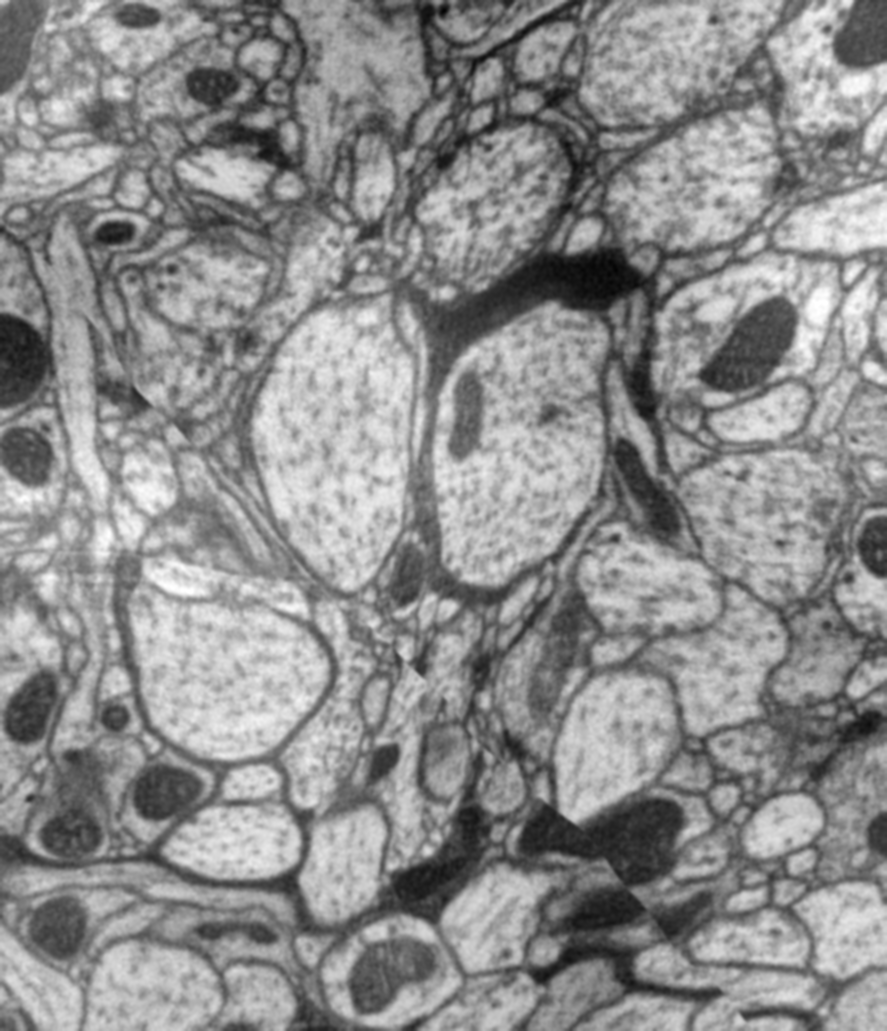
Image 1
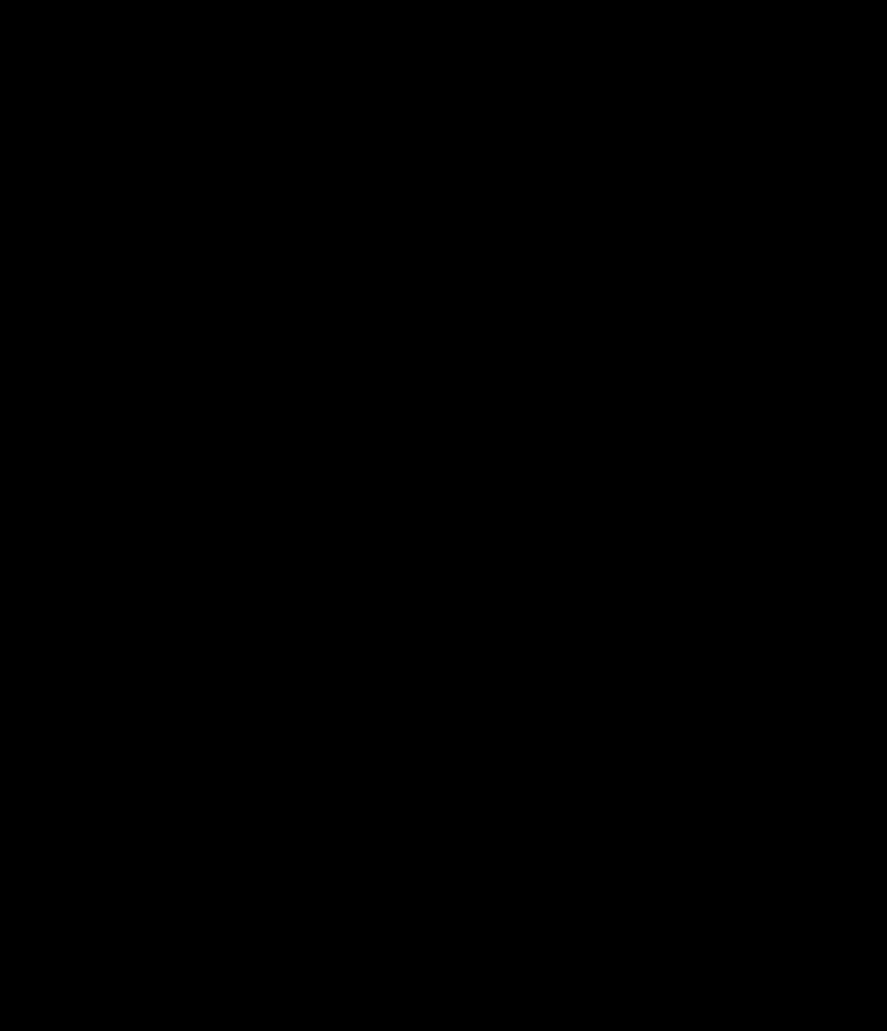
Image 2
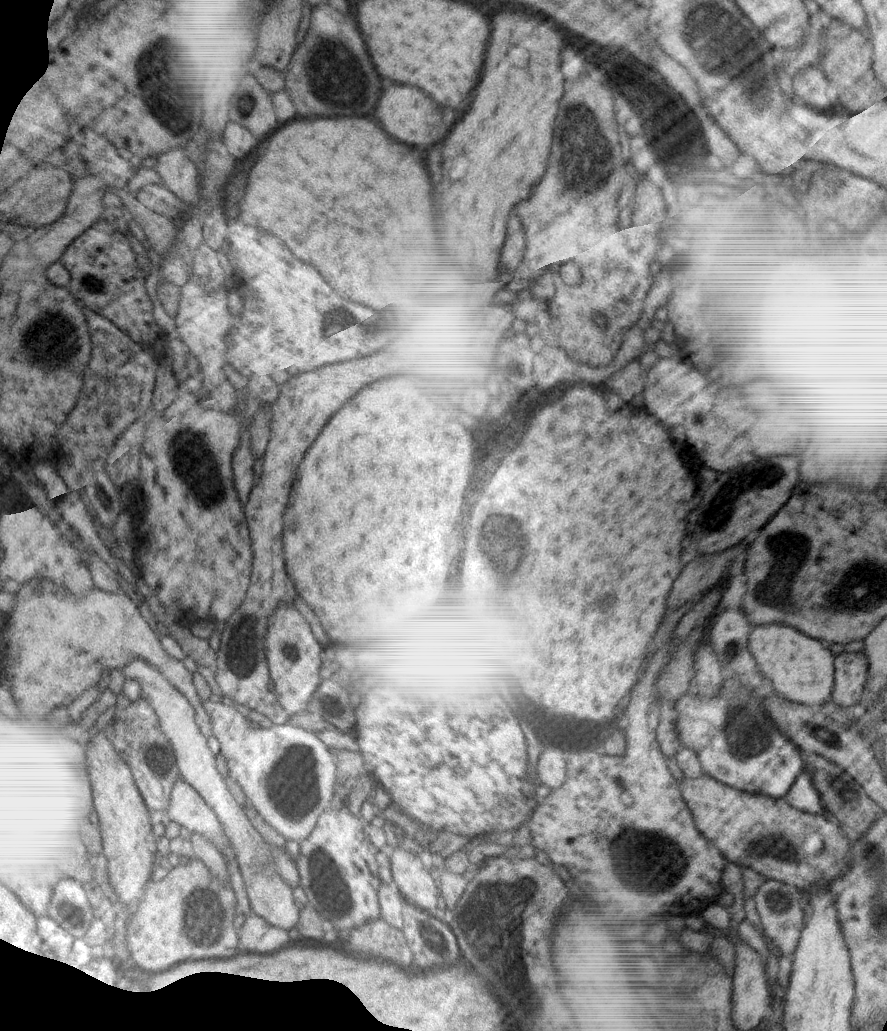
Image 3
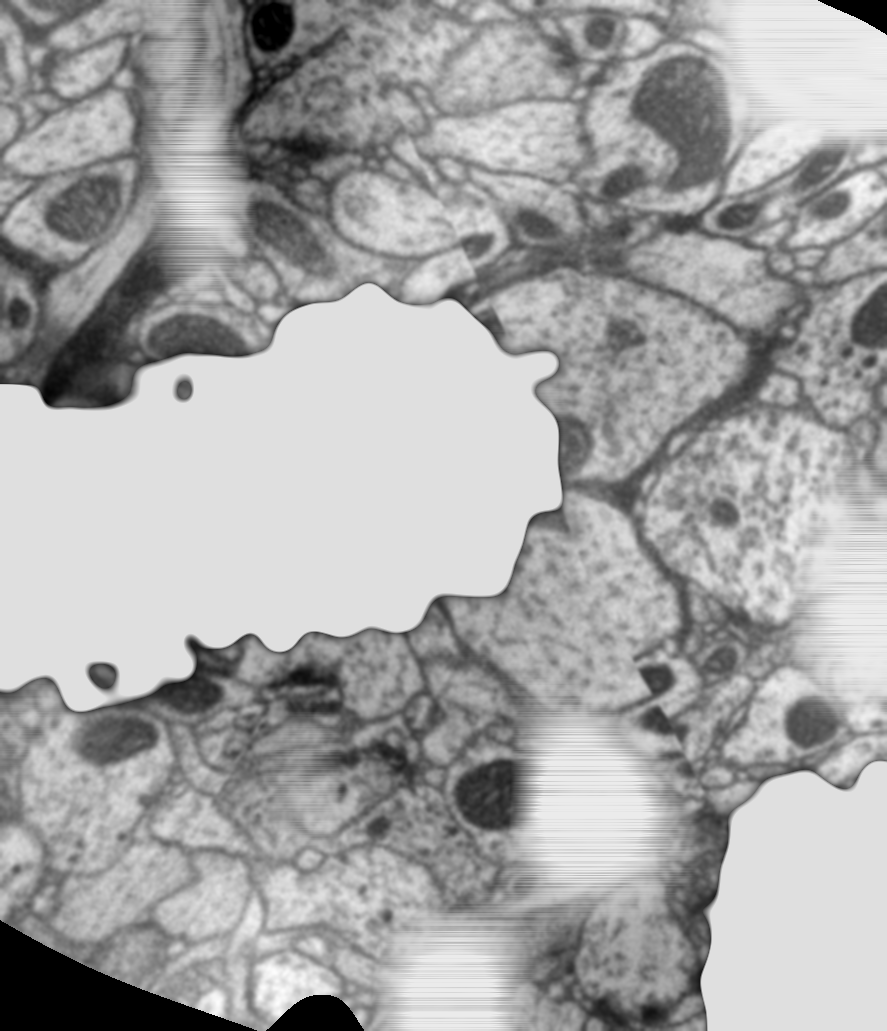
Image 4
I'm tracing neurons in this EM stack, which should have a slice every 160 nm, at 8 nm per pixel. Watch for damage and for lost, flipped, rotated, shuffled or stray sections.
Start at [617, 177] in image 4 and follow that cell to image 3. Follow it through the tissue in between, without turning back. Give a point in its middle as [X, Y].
[828, 558]

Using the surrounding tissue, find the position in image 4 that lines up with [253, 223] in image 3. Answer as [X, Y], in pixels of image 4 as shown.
[242, 653]

